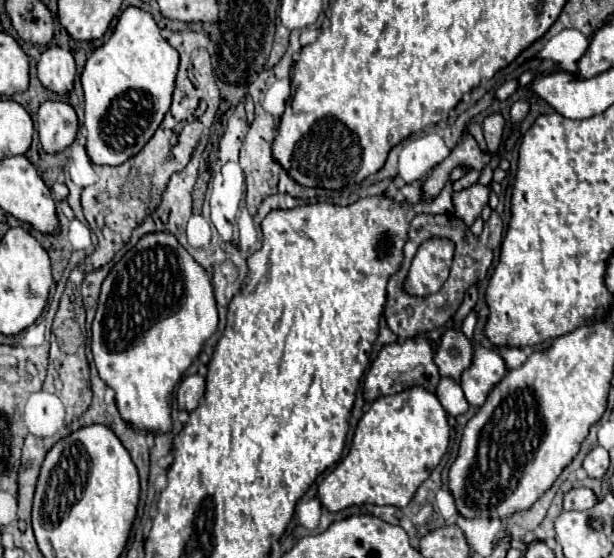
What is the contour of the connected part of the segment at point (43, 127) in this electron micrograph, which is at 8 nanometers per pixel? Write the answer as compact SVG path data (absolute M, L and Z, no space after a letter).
M48 100L38 110L38 136L48 154L58 154L68 148L78 132L74 108L62 100Z

